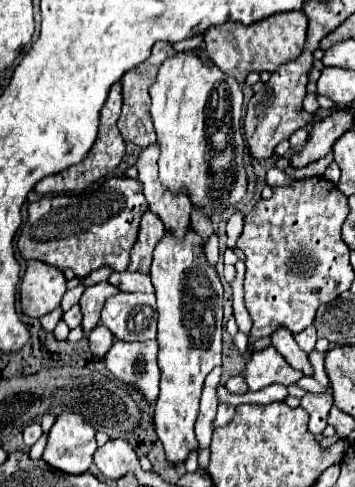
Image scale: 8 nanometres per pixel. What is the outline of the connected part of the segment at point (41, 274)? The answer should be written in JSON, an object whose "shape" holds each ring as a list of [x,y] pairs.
{"shape":[[[28,260],[28,268],[26,268],[26,274],[20,284],[20,304],[22,304],[22,312],[26,316],[42,318],[44,314],[52,312],[54,308],[60,306],[64,292],[66,292],[66,278],[60,270],[54,270],[54,266],[46,266],[44,262]]]}

